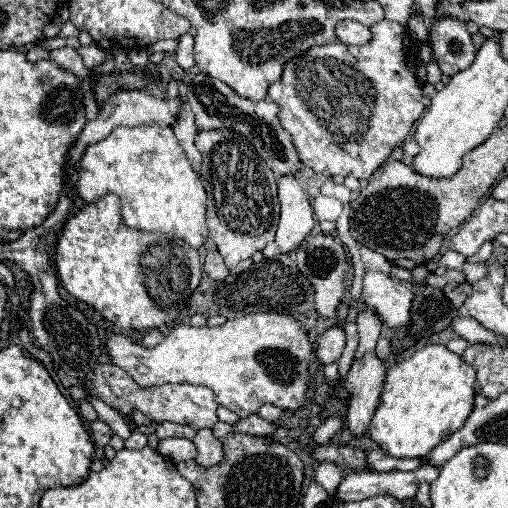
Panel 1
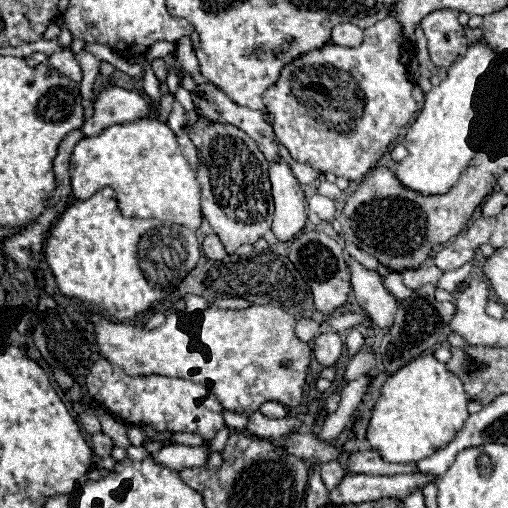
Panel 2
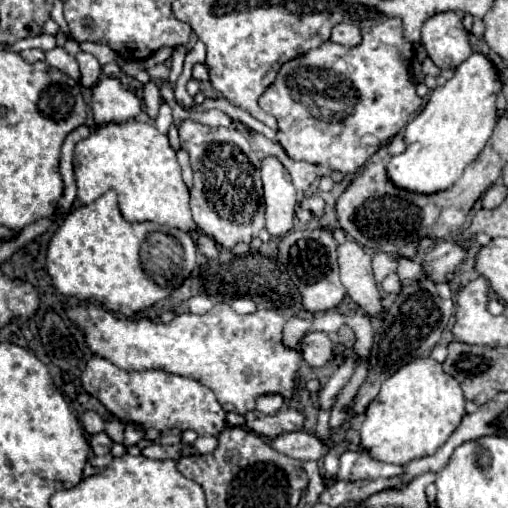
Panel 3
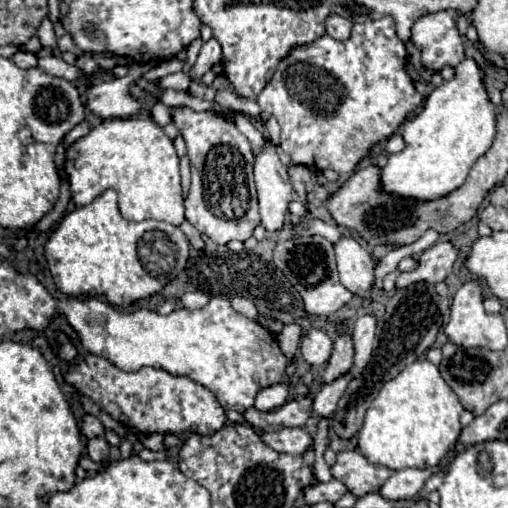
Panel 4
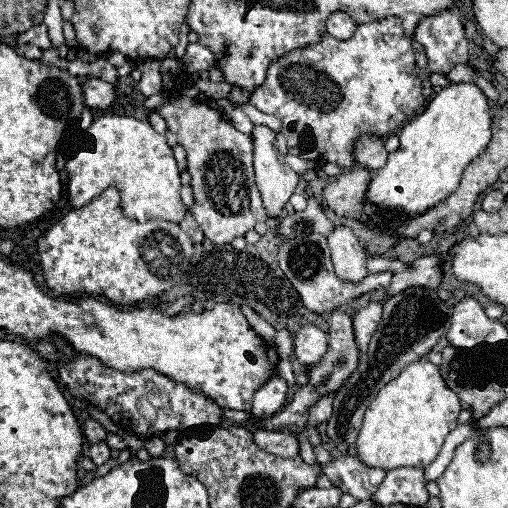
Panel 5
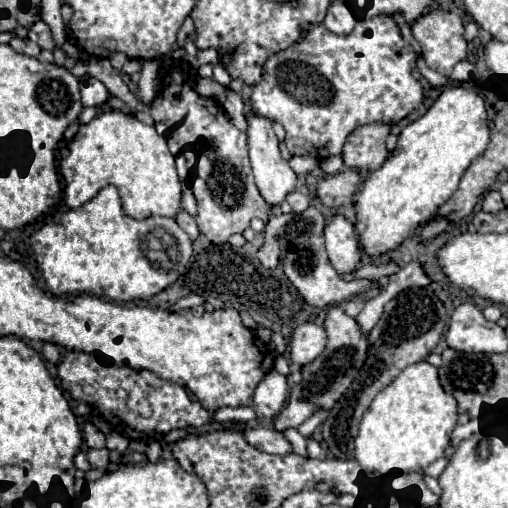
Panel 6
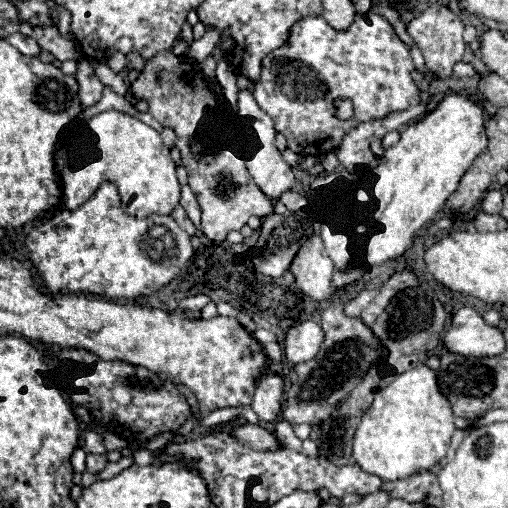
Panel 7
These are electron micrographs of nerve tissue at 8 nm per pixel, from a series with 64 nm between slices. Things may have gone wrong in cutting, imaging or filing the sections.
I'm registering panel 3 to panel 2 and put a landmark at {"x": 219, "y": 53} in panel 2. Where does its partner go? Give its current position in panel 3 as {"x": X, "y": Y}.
{"x": 223, "y": 60}

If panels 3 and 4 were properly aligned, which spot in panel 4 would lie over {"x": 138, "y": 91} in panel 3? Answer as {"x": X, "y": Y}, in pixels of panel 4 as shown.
{"x": 145, "y": 92}

